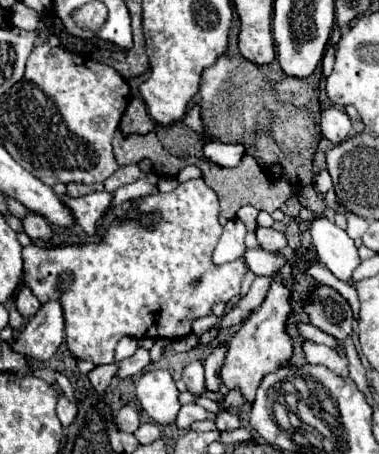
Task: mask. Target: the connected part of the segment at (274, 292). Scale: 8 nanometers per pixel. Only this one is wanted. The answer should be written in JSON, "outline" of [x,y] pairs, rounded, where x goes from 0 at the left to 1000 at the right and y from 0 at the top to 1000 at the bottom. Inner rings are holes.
{"outline":[[[778,559],[778,564],[757,568],[757,577],[715,608],[715,626],[710,626],[710,643],[704,643],[699,661],[641,709],[641,718],[625,727],[625,736],[604,753],[599,789],[583,806],[583,837],[599,855],[625,850],[657,890],[673,885],[673,863],[683,855],[683,841],[704,824],[757,806],[773,784],[778,762],[773,762],[773,744],[757,731],[757,709],[763,709],[763,696],[773,692],[768,639],[778,634],[778,599],[789,590],[789,577],[794,577],[794,564]]]}

